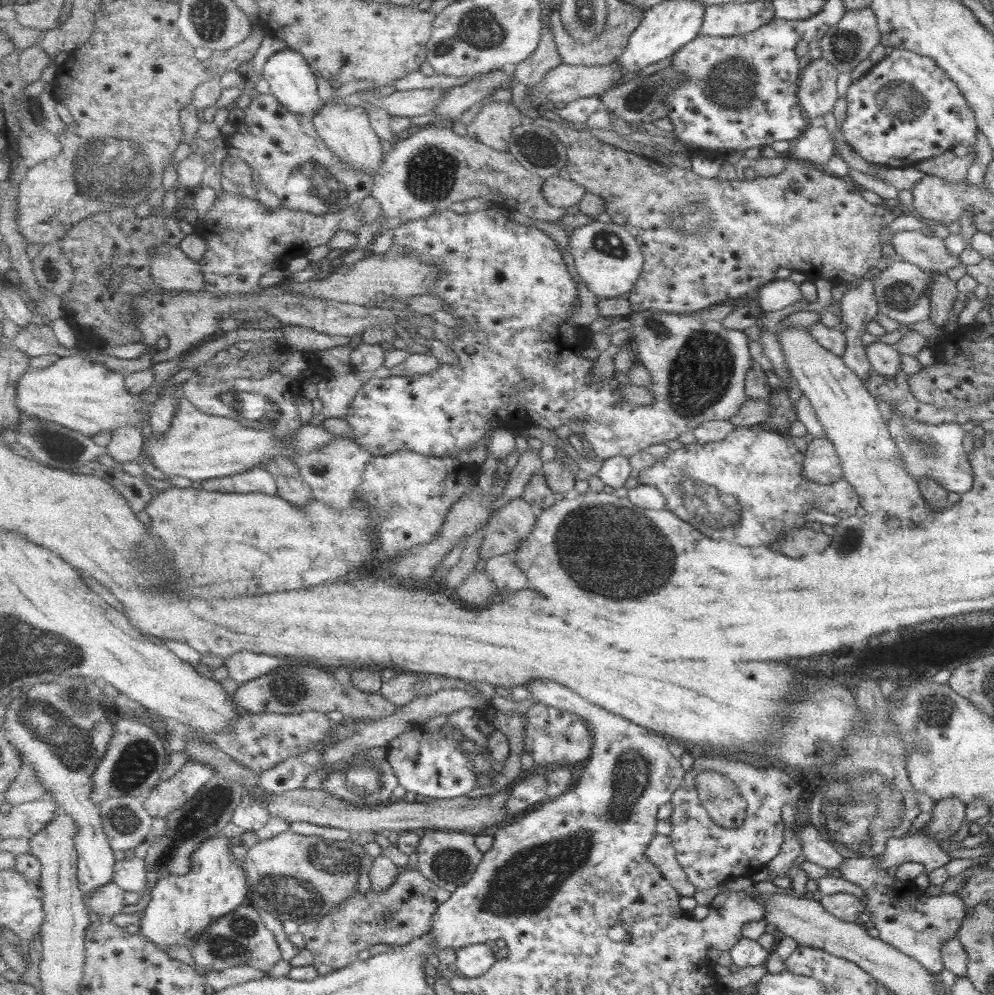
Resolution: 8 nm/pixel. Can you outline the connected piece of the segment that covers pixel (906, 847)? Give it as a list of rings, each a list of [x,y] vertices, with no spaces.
[[[921,829],[910,835],[887,838],[886,848],[875,856],[878,860],[876,867],[880,869],[886,870],[889,866],[903,862],[919,862],[925,872],[942,867],[949,857],[943,846],[937,844]]]

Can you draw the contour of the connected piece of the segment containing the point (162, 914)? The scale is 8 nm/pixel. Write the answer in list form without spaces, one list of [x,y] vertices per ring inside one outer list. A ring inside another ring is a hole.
[[[213,836],[193,853],[189,874],[158,878],[143,912],[138,933],[161,950],[169,946],[183,946],[191,950],[195,943],[193,939],[207,931],[212,922],[248,902],[248,875],[236,862],[231,846],[230,838]]]

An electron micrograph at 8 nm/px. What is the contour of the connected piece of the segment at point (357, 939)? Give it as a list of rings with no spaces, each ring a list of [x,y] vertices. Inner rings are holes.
[[[417,867],[411,868],[382,891],[371,888],[362,893],[358,890],[320,921],[305,923],[298,931],[305,938],[305,948],[314,956],[314,968],[319,975],[327,975],[355,963],[359,952],[375,944],[401,948],[428,934],[437,909],[452,897],[452,893],[427,878]]]

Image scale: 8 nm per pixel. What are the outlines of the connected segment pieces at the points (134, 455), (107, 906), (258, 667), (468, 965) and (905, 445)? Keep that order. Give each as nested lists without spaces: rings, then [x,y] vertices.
[[[135,425],[122,426],[114,430],[109,445],[107,455],[119,464],[133,462],[140,459],[145,438],[143,432]]]
[[[113,880],[85,896],[85,902],[98,916],[115,916],[125,908],[125,891]]]
[[[244,650],[233,654],[226,660],[229,676],[238,684],[265,676],[277,667],[281,658],[274,658],[270,654],[257,654]]]
[[[475,944],[459,949],[455,954],[456,967],[465,977],[478,978],[493,969],[496,959],[487,944]]]
[[[889,404],[883,408],[884,419],[888,434],[895,443],[901,455],[901,463],[905,465],[907,473],[915,479],[927,478],[947,492],[957,493],[959,496],[972,488],[973,474],[966,454],[963,451],[963,429],[957,423],[925,424],[905,416],[899,412],[896,404]]]

